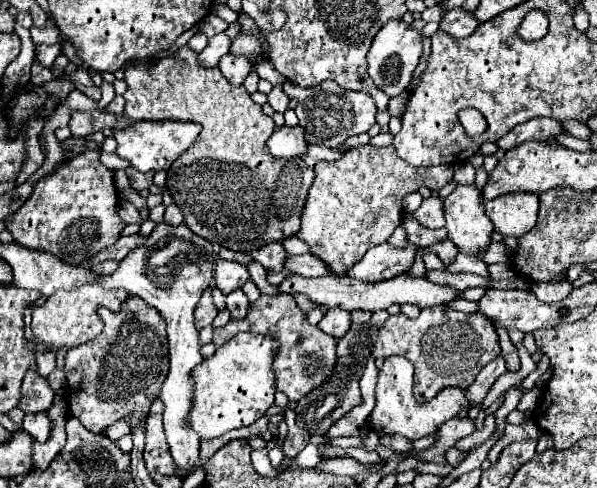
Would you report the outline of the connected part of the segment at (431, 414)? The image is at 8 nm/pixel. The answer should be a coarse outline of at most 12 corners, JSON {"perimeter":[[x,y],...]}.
{"perimeter":[[389,356],[367,422],[379,436],[421,438],[469,406],[465,388],[417,404],[413,364]]}

